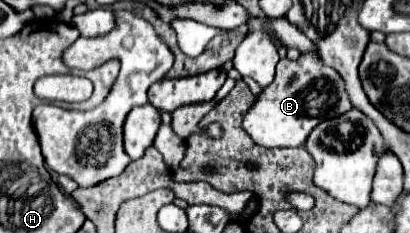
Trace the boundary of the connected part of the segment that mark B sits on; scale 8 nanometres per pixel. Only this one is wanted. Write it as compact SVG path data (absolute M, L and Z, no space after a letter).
M303 54L299 60L279 60L275 80L255 98L251 110L243 118L243 130L251 140L265 148L303 146L309 132L323 120L335 118L351 110L341 76L325 66L317 54Z

